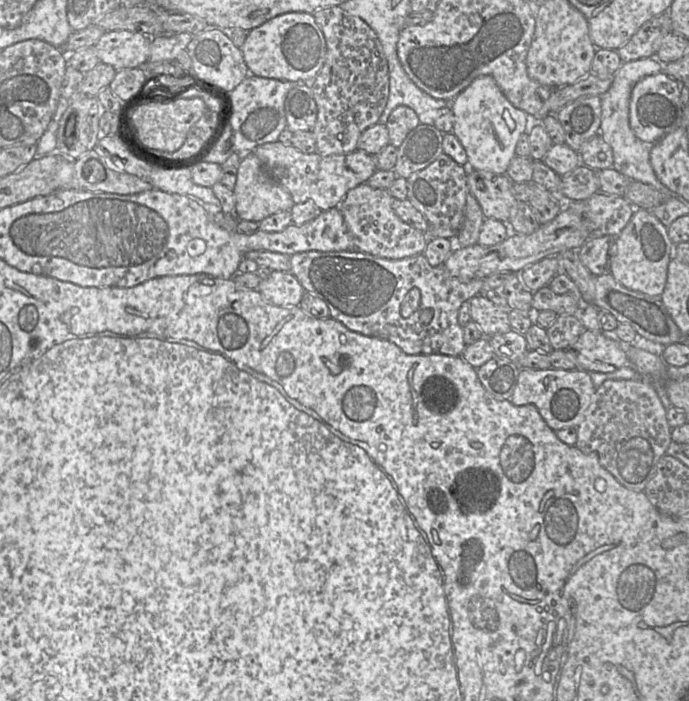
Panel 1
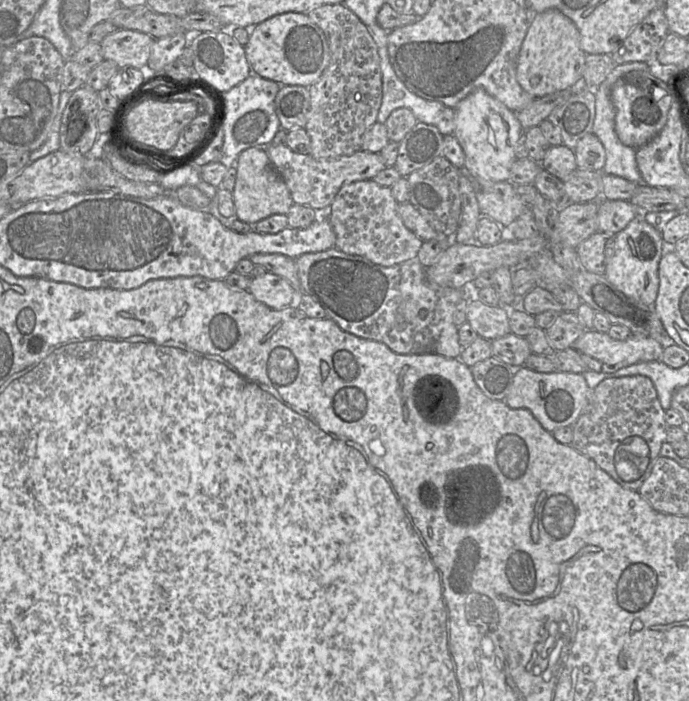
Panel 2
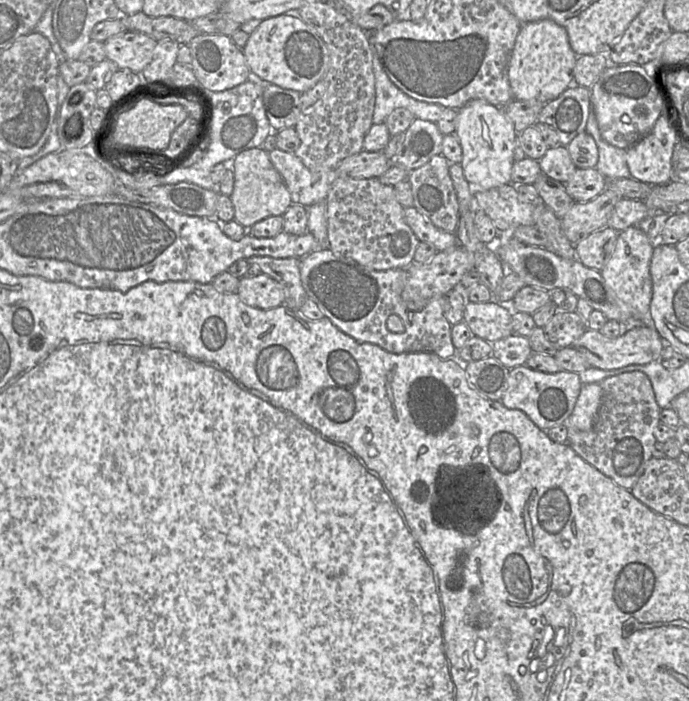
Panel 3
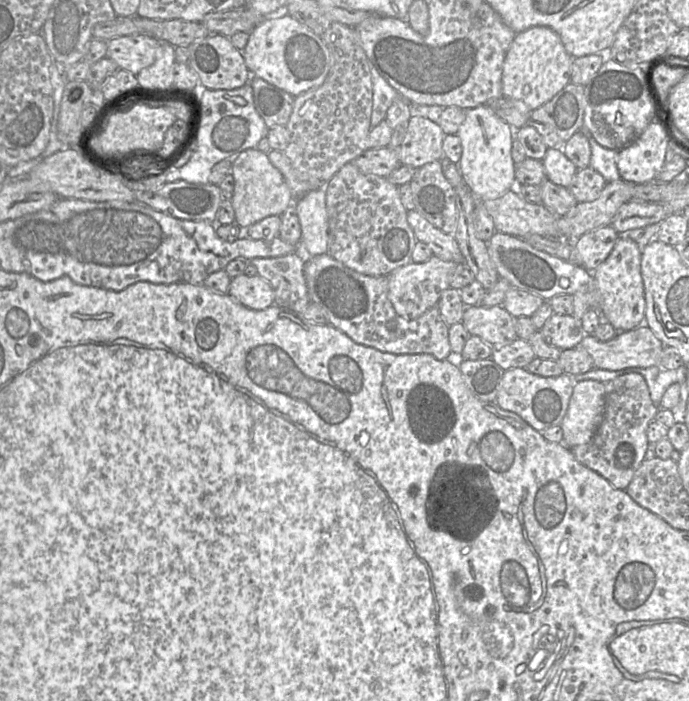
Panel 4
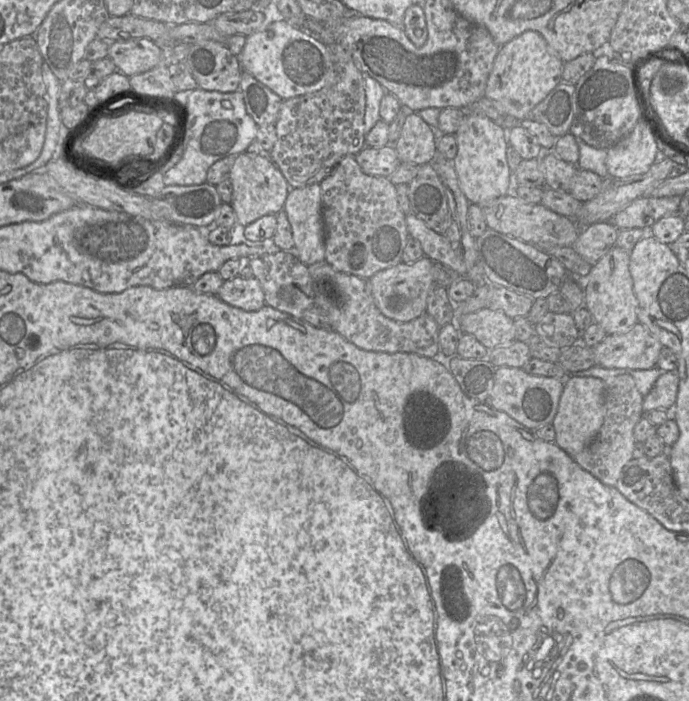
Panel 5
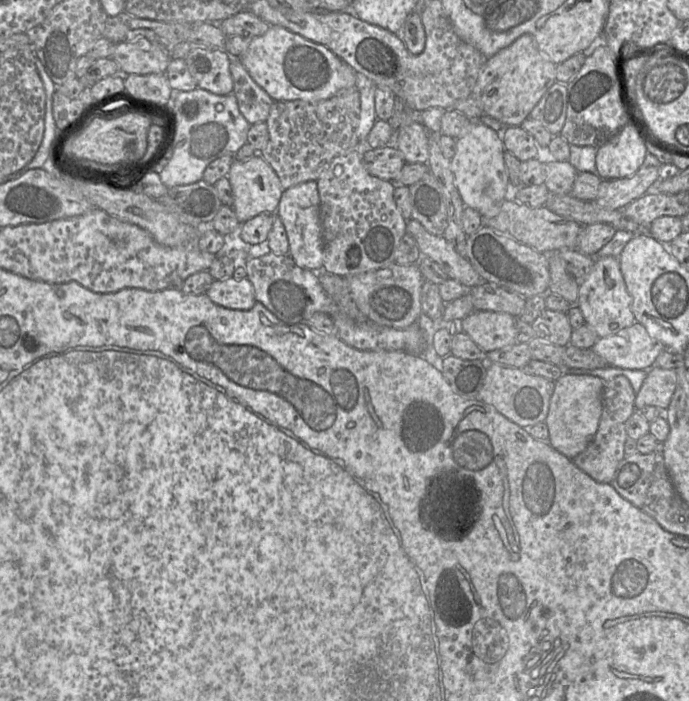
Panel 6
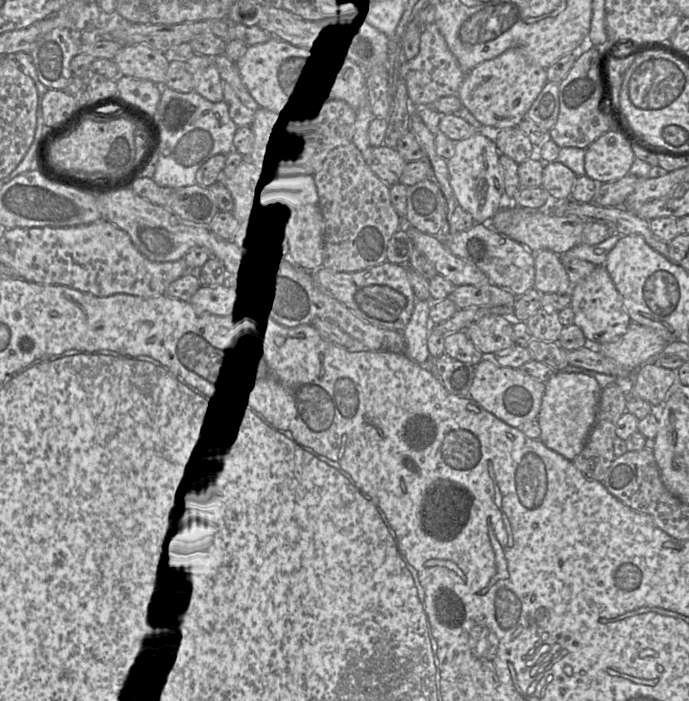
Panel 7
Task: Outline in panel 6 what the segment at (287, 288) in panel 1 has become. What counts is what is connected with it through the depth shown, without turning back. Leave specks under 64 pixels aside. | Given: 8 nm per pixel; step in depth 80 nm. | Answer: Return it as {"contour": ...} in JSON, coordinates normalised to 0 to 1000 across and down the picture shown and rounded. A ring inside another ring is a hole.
{"contour":[[[358,398],[311,399],[298,418],[313,435],[341,442],[361,442],[373,432],[366,404]]]}

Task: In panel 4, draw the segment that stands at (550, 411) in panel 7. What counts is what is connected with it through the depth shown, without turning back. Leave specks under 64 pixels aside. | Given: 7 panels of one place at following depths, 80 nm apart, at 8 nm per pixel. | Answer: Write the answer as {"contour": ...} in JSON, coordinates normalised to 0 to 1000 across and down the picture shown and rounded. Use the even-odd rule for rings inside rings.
{"contour":[[[845,542],[833,549],[823,588],[813,605],[821,638],[855,631],[872,605],[877,576],[875,545]]]}

